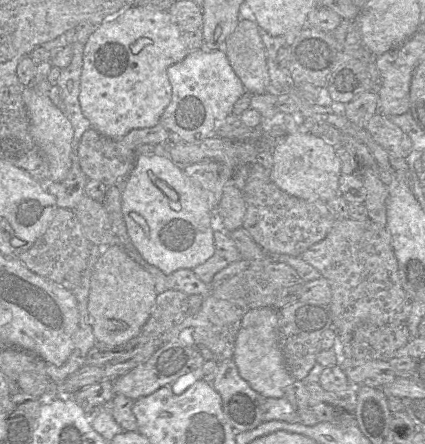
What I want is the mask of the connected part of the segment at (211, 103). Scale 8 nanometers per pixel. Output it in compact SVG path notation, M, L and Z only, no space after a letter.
M202 47L189 51L182 61L168 67L167 76L172 86L172 99L163 112L159 123L169 132L176 133L185 143L193 144L215 136L223 121L232 113L237 100L246 92L223 49L206 50Z

